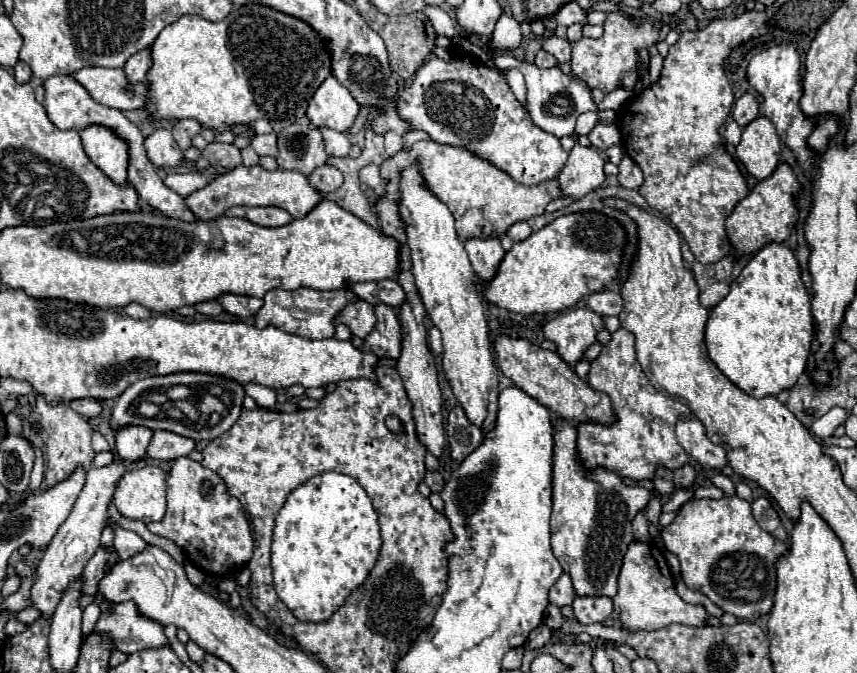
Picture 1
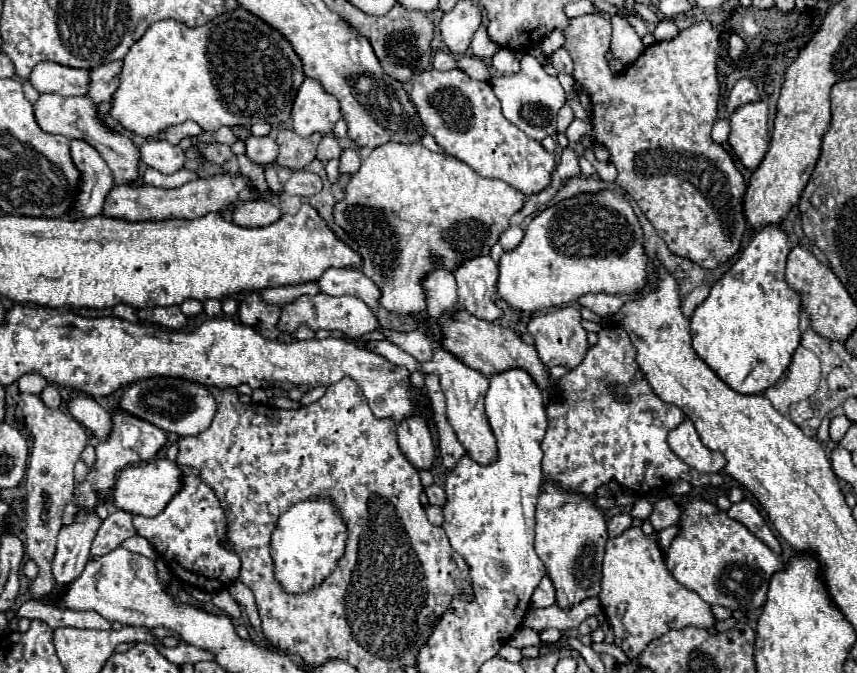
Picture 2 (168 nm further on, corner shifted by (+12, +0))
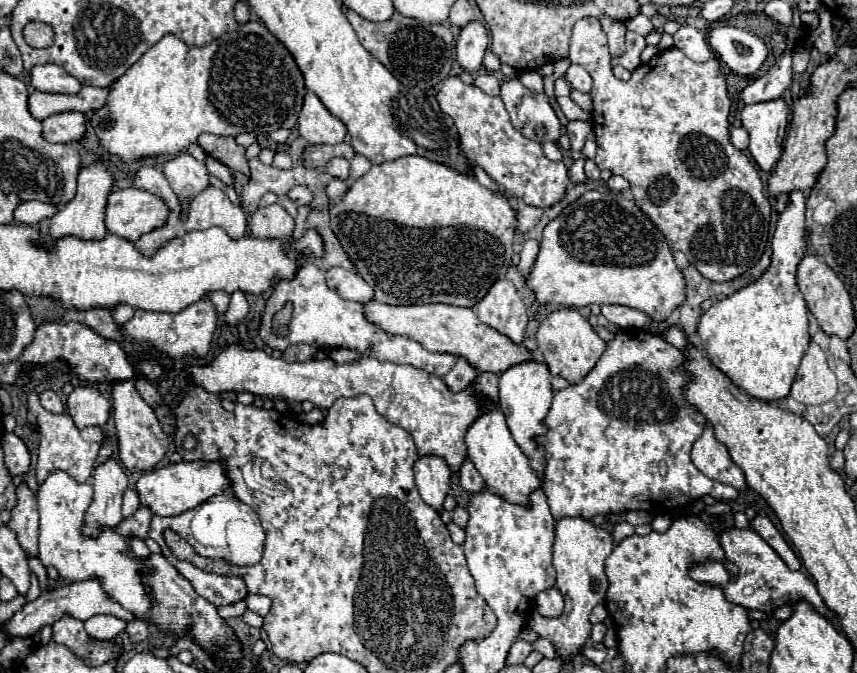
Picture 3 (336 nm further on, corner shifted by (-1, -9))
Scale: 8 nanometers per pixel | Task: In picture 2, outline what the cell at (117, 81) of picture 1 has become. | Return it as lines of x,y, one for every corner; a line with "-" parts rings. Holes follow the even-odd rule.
52,61
38,63
28,79
38,93
60,93
60,95
88,95
90,71
72,69

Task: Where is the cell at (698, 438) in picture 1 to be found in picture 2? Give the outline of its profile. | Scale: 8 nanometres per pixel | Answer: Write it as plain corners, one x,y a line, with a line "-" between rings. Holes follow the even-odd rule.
684,419
668,433
668,445
684,463
702,473
718,473
726,463
718,451
710,451
702,445
690,419

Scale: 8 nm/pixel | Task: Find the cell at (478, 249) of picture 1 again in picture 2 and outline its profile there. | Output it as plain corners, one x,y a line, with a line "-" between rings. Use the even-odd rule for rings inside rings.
490,255
462,261
454,275
458,283
458,303
464,311
484,321
496,321
502,315
494,305
498,267

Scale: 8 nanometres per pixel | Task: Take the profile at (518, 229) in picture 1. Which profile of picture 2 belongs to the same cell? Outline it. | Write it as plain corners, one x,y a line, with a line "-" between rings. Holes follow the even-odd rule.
508,227
502,235
500,235
500,245
504,247
504,251
510,251
510,249
514,249
514,247
518,247
520,245
520,241
522,241
522,237
524,237
524,231
522,231
522,227

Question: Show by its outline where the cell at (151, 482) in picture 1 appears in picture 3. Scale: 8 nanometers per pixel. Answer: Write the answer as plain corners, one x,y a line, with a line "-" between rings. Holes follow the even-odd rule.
179,462
179,464
169,464
151,472
145,472
137,480
137,492
139,498
143,500
145,506
153,510
153,514
159,516
177,516
183,514
199,504
203,504
207,498
215,494
223,494
225,488
231,486
231,480
227,478
221,462

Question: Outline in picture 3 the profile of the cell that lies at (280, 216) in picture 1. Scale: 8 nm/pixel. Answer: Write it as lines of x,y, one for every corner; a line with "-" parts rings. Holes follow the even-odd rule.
281,204
257,208
251,218
251,234
255,238
277,238
287,240
293,234
293,218

